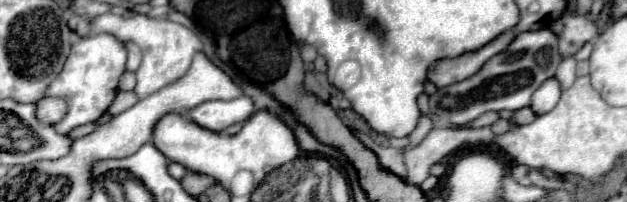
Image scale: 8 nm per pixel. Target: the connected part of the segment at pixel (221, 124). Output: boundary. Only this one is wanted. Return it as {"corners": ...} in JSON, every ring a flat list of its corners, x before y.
{"corners":[[248,95,230,99,230,101,206,101,196,109,188,111,188,117,204,129,224,131,232,123,246,121,254,113,254,101]]}

